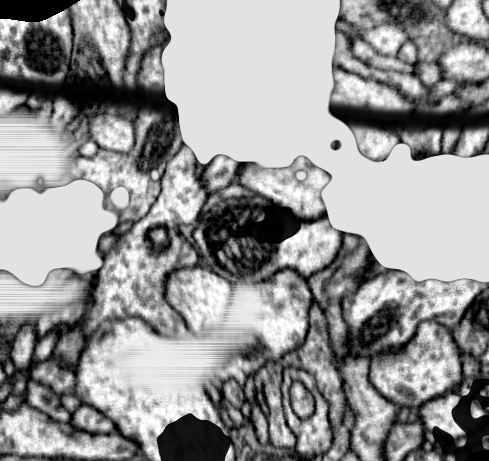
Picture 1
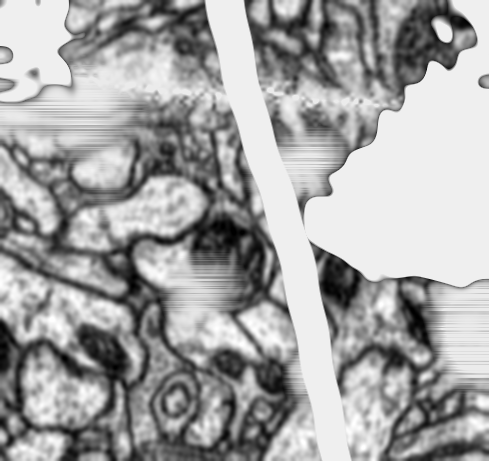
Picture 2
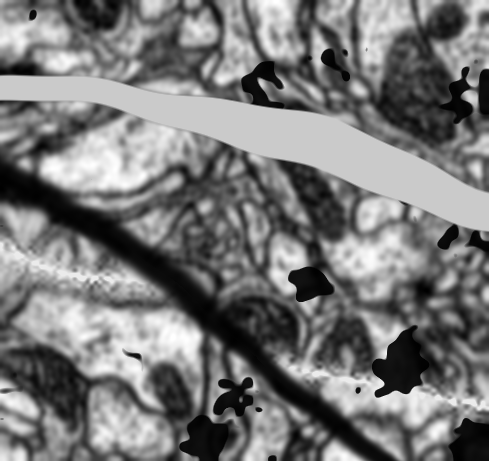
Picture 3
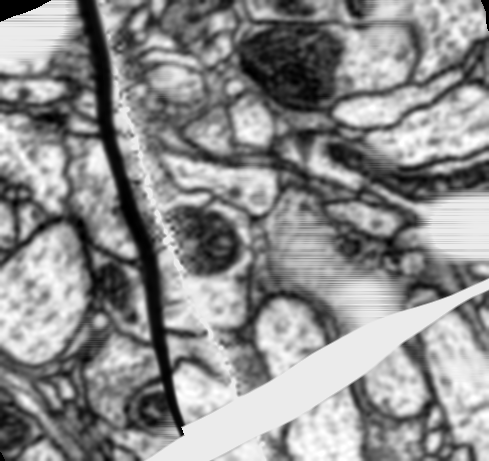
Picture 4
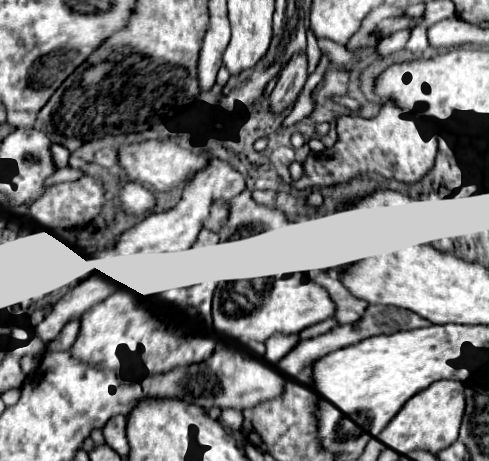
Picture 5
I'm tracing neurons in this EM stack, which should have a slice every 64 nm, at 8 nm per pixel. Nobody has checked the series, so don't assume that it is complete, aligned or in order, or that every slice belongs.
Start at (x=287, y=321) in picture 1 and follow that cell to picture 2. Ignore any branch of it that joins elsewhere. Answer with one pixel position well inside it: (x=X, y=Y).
(x=205, y=337)

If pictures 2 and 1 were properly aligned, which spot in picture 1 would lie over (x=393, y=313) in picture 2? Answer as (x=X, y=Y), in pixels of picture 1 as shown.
(x=108, y=289)

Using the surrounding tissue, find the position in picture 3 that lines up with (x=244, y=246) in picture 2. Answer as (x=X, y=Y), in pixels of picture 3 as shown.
(x=275, y=318)

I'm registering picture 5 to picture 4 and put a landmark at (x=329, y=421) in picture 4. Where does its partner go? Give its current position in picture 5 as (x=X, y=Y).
(x=427, y=278)

